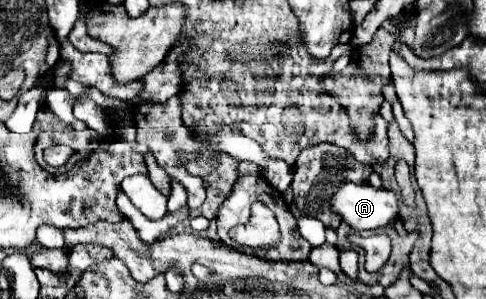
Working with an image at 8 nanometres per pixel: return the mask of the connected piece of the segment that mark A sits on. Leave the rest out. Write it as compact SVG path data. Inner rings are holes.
M341 183L329 199L331 211L351 229L377 229L397 219L397 195L387 189L375 189L367 183Z

